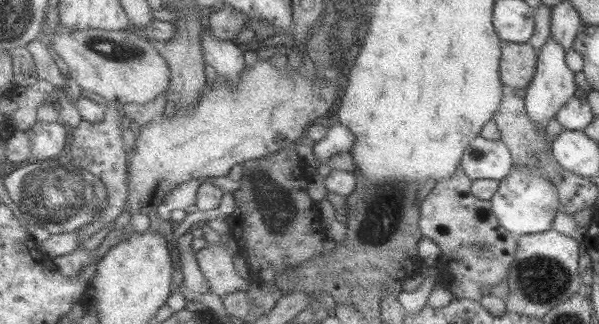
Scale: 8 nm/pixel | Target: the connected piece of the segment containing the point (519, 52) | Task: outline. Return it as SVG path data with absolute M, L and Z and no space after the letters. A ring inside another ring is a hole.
M502 42L501 78L510 91L527 89L536 74L538 53L527 43Z

